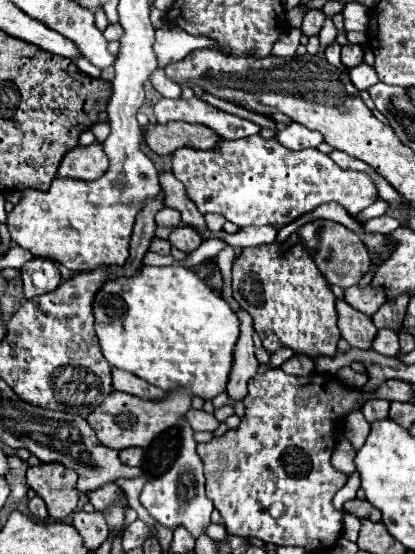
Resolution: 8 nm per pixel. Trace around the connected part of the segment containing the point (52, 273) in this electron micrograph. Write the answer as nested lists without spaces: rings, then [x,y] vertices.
[[[34,258],[32,262],[22,266],[22,282],[24,296],[30,300],[40,294],[48,294],[58,288],[62,282],[58,266],[50,258]]]

